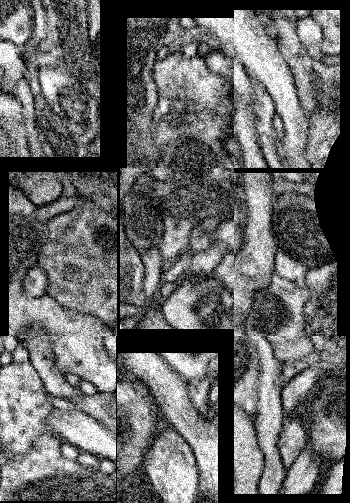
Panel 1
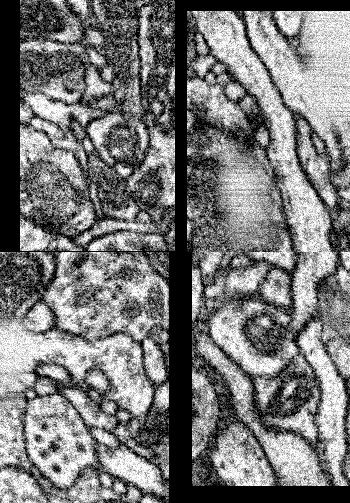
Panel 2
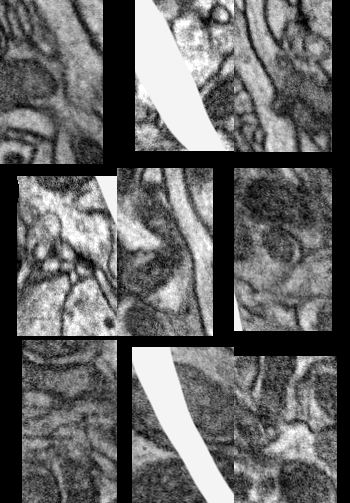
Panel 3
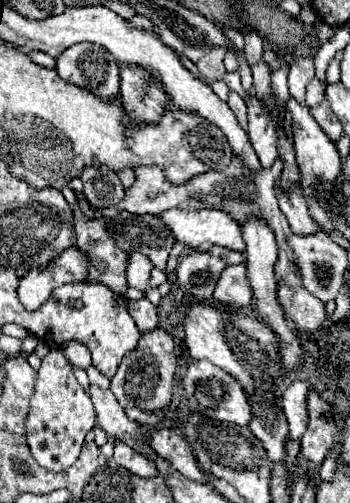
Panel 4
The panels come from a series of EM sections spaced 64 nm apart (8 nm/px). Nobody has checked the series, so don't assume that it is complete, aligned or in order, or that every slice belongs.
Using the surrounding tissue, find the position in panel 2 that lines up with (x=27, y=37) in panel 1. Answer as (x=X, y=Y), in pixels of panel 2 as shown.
(x=77, y=96)

